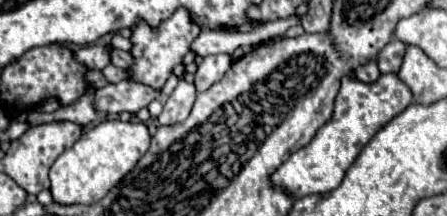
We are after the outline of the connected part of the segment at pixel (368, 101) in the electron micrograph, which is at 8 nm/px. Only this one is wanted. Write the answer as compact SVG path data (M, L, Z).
M395 73L379 75L377 83L361 83L351 77L341 77L341 87L335 97L331 119L315 133L311 143L295 151L281 167L275 169L271 183L277 189L287 191L287 195L293 199L333 191L339 187L345 171L357 159L361 149L371 141L371 137L405 107L409 107L411 101L413 95L409 87L405 87L405 83L401 83Z

